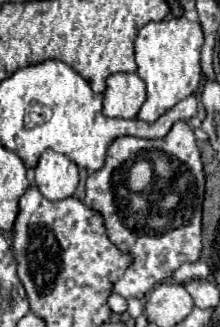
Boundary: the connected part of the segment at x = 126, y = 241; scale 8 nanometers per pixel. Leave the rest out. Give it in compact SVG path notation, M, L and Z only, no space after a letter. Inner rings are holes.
M176 122L172 130L158 140L122 136L110 144L106 164L94 174L88 174L86 198L82 202L100 212L112 244L132 258L132 264L112 286L112 292L124 298L142 300L156 284L170 278L180 264L196 262L200 258L202 198L204 172L200 150L194 132L186 122ZM140 158L148 158L154 164L154 172L150 186L144 192L134 194L126 188L126 180L132 164Z

